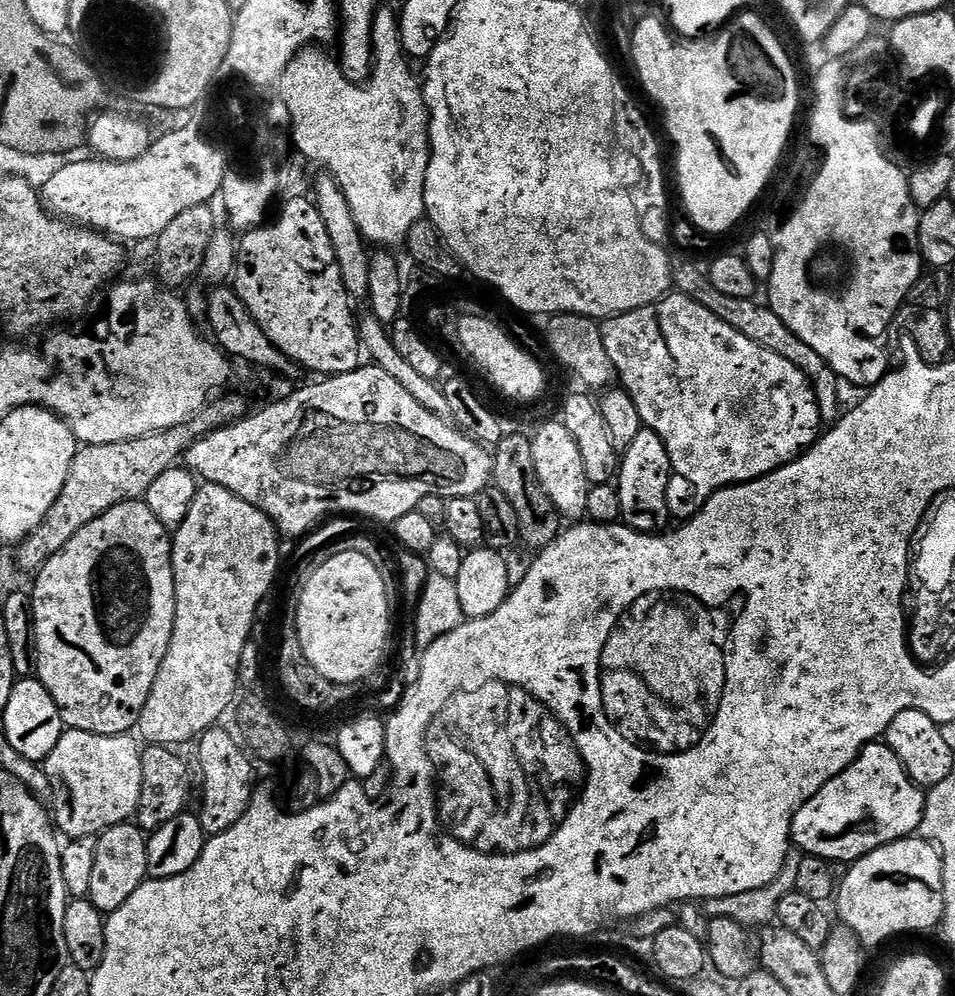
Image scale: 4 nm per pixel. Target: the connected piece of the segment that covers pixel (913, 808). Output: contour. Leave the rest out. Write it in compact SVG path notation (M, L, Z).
M887 743L867 744L861 750L860 757L849 768L842 770L838 778L826 782L826 786L822 786L822 790L818 790L814 798L807 800L797 810L792 817L792 844L804 854L821 856L829 862L855 862L882 846L907 840L913 834L919 833L925 799L925 789L908 777L908 771L902 766L898 754L894 754Z

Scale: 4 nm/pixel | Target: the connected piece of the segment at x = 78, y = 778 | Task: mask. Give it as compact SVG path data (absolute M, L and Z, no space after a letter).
M70 728L62 733L58 746L42 761L52 792L54 824L61 833L65 832L65 837L97 837L110 826L135 817L138 794L142 794L142 748L132 738L128 734L103 736Z

